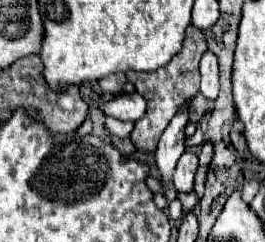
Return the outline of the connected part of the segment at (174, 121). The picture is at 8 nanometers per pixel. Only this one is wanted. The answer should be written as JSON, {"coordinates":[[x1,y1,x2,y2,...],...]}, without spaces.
{"coordinates":[[183,102,183,106,177,110,175,118,171,118,171,122,167,124,159,140,155,158,157,158,157,170,163,180,171,180,177,160,185,152,185,132,183,130,189,122,189,108,191,108,191,102]]}

